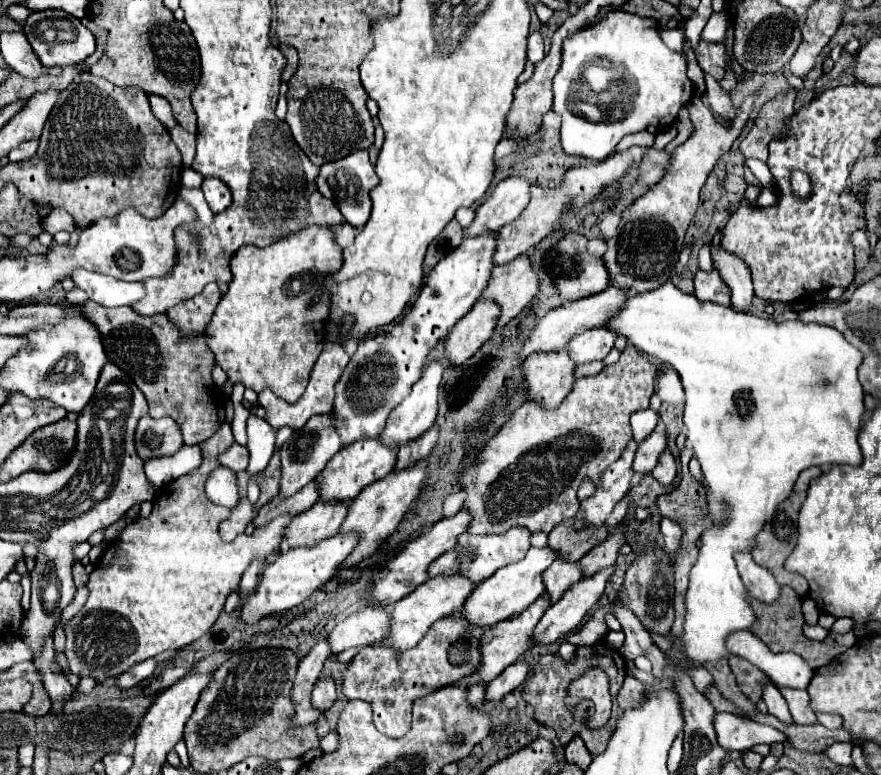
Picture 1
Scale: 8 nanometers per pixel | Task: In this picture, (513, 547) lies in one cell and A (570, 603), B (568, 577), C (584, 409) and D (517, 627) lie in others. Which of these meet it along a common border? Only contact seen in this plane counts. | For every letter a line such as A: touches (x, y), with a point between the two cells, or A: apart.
A: apart
B: apart
C: touches (500, 533)
D: apart

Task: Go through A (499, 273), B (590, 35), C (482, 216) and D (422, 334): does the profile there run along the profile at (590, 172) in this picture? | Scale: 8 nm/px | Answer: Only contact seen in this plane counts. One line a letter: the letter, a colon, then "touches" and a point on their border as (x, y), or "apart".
A: touches (511, 260)
B: touches (600, 160)
C: touches (520, 213)
D: touches (494, 249)

